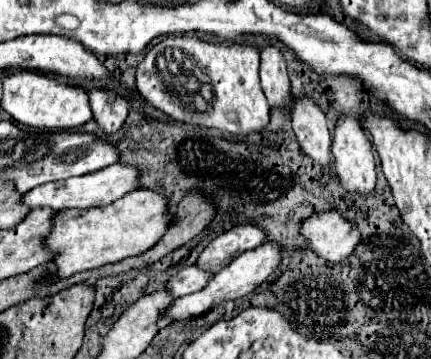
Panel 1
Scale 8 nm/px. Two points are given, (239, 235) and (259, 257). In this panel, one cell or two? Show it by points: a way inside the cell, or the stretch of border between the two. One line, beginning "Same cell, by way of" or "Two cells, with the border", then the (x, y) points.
Two cells, with the border (213, 275), (221, 272), (240, 254), (257, 248), (268, 238)

